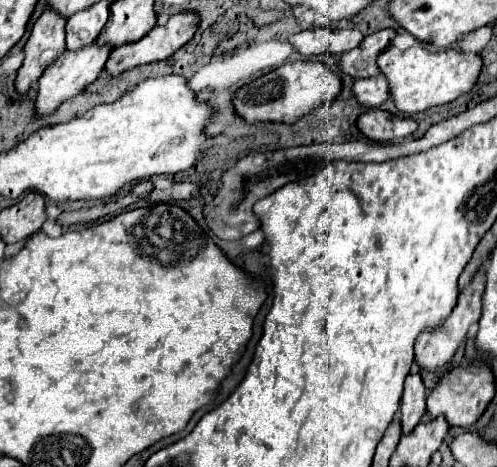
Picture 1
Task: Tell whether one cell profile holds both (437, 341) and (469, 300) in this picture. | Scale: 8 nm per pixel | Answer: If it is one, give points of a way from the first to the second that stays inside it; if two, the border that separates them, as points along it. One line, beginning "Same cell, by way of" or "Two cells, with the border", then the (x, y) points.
Same cell, by way of (454, 319)

